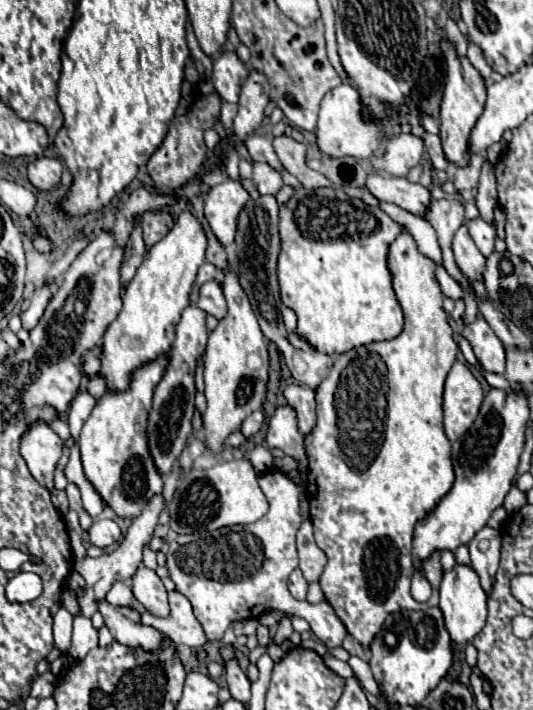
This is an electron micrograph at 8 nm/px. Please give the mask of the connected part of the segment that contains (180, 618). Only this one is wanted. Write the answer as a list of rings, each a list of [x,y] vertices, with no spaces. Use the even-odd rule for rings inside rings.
[[[168,591],[170,601],[170,617],[158,618],[150,613],[142,614],[141,621],[160,629],[166,637],[170,637],[176,645],[188,645],[192,649],[202,647],[208,639],[204,637],[202,625],[196,621],[190,601],[180,591]]]

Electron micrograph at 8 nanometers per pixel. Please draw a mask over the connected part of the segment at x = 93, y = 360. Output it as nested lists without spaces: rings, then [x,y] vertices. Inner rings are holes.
[[[92,349],[88,355],[84,355],[84,373],[94,375],[100,369],[100,349]]]

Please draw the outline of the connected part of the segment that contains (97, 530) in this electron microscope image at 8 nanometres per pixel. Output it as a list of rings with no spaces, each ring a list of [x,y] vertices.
[[[100,519],[94,521],[94,525],[88,531],[88,539],[92,545],[104,549],[108,545],[114,545],[120,539],[120,527],[112,519]]]

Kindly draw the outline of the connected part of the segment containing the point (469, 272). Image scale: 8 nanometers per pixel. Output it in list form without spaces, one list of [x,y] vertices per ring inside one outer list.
[[[460,227],[456,231],[454,241],[452,241],[452,249],[454,249],[456,263],[458,263],[460,271],[468,277],[468,281],[470,283],[482,281],[482,275],[486,269],[486,257],[478,251],[478,247],[474,245],[466,227]]]

